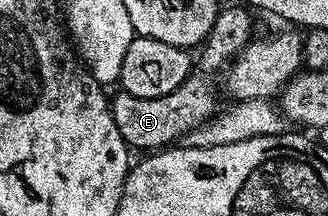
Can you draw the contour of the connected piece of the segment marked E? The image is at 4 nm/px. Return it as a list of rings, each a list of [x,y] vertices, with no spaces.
[[[196,70],[193,71],[187,80],[182,82],[182,86],[178,91],[162,94],[158,98],[138,98],[129,92],[117,91],[117,96],[113,95],[110,100],[114,126],[118,126],[118,134],[122,134],[122,138],[127,142],[129,149],[148,148],[144,150],[163,150],[183,141],[188,133],[194,131],[195,128],[199,128],[217,114],[216,88],[218,92],[217,77],[215,80],[214,77],[203,76],[200,70]]]

